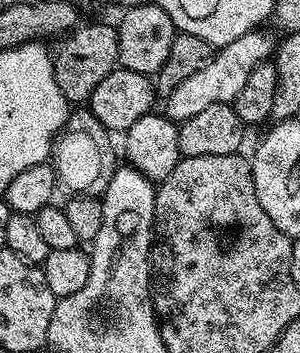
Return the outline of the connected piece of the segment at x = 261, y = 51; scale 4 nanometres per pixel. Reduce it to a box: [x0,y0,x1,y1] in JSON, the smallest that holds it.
[165,32,276,123]

